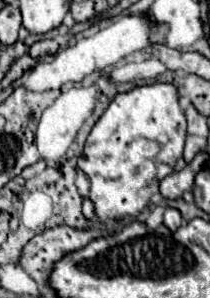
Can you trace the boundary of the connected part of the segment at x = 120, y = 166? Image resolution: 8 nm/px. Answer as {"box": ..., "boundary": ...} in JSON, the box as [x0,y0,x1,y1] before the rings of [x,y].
{"box":[77,83,187,219],"boundary":[[[171,83],[139,85],[131,91],[117,93],[105,113],[91,129],[83,155],[77,165],[89,175],[89,199],[99,219],[135,217],[147,207],[159,181],[173,173],[177,159],[183,155],[187,119],[179,107],[177,89]]]}

